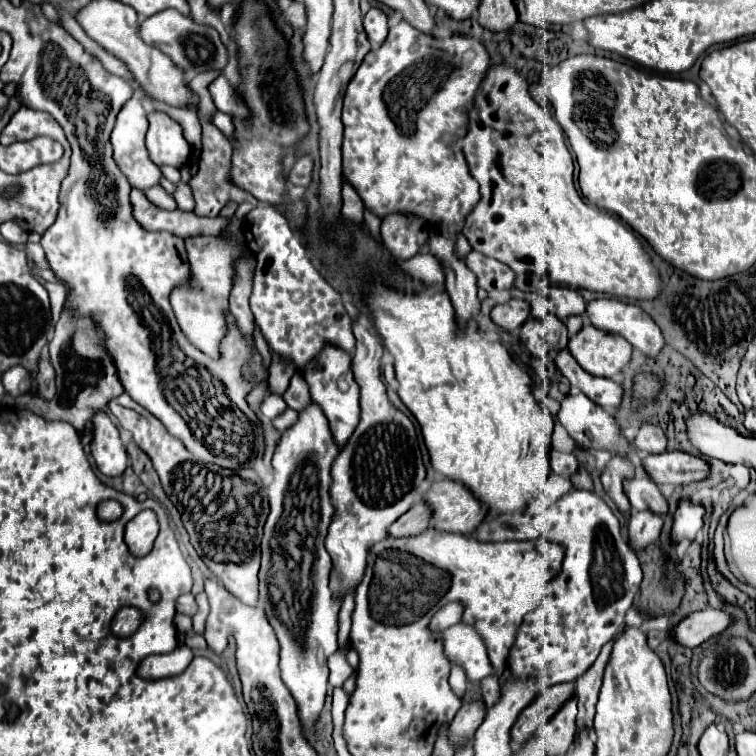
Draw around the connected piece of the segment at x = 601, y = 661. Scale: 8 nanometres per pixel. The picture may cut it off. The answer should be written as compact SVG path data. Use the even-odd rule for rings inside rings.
M610 641L610 645L604 645L604 649L600 651L600 655L592 663L592 667L584 675L580 675L580 679L576 679L576 697L578 697L576 727L578 727L578 733L584 727L592 729L594 705L598 701L598 691L600 691L600 683L602 683L602 675L604 675L604 665L608 663L610 651L612 651L612 641Z

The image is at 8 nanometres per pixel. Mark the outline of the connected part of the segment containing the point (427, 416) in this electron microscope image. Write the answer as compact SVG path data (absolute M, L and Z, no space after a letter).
M374 285L370 295L366 297L366 305L372 311L374 317L374 325L378 329L378 333L384 337L384 345L386 349L394 355L394 367L396 367L396 379L400 383L398 387L398 397L402 399L402 403L410 409L410 413L416 417L416 421L420 423L422 429L422 437L430 455L430 465L438 475L444 475L452 481L462 483L466 489L470 489L474 493L474 497L488 509L486 519L504 515L504 513L512 513L512 511L524 511L528 507L528 503L532 501L534 493L544 485L544 481L550 475L550 437L552 437L552 429L554 429L554 421L552 417L544 411L544 407L534 399L532 395L532 379L530 375L520 369L512 357L508 355L504 345L498 343L488 343L474 325L458 331L456 321L454 321L454 307L450 303L450 297L446 293L414 293L414 295L406 295L406 293L398 293L392 289L386 289L382 285Z

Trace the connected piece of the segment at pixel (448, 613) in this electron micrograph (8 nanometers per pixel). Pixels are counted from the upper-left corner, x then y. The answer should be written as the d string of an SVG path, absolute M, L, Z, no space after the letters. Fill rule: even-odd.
M450 603L450 605L444 605L442 609L436 611L436 615L432 617L428 627L432 631L444 631L444 629L456 625L460 621L460 617L462 617L462 605L460 603Z

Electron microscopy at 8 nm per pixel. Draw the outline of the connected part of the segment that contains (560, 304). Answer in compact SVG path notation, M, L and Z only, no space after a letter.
M552 287L546 299L554 305L554 315L560 321L566 321L570 315L584 315L586 301L576 289L568 287Z

